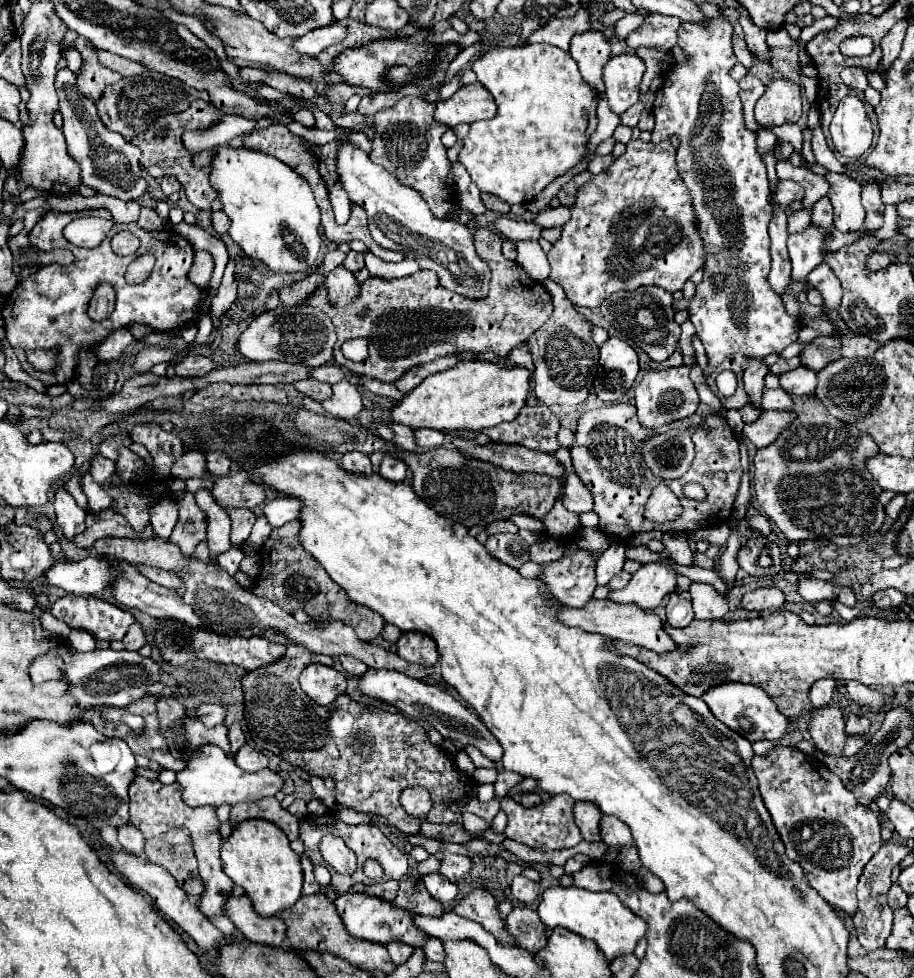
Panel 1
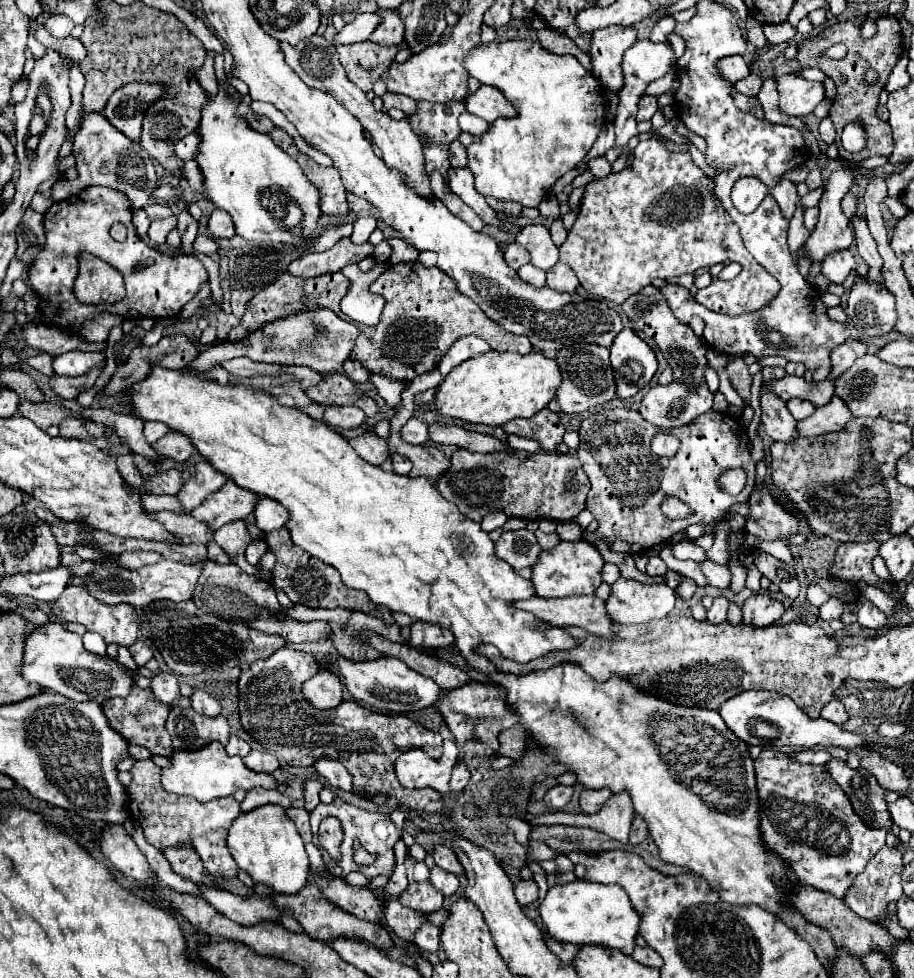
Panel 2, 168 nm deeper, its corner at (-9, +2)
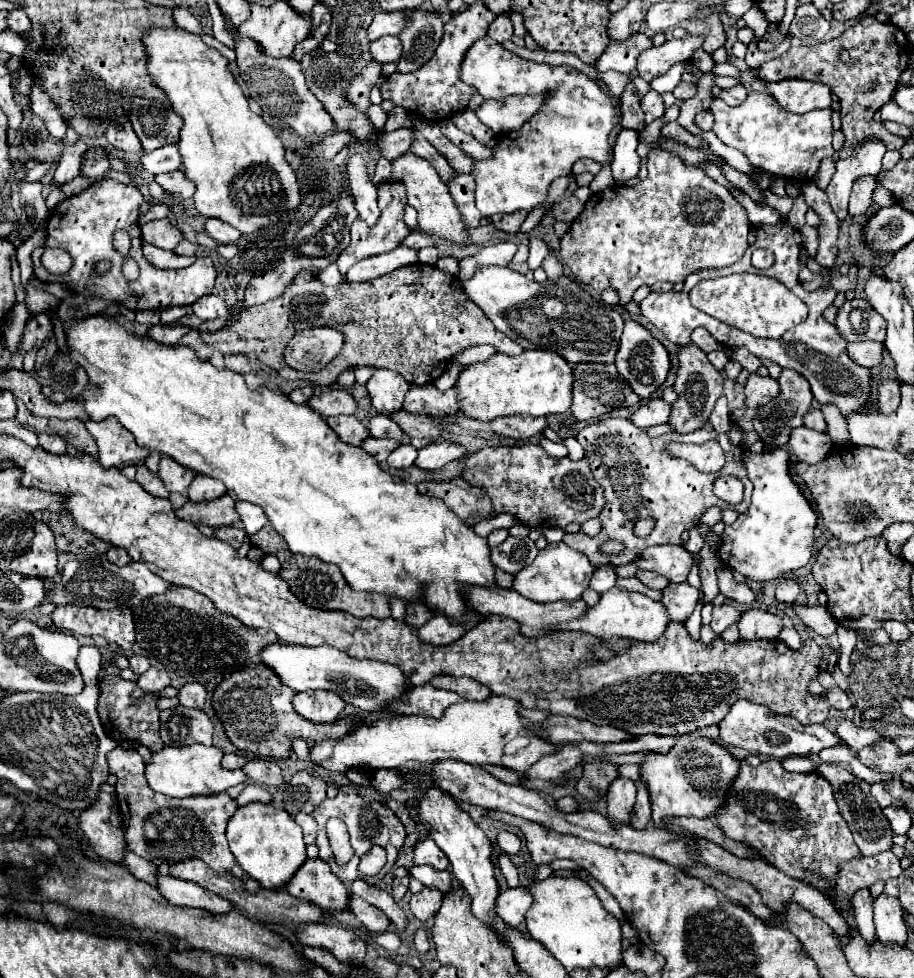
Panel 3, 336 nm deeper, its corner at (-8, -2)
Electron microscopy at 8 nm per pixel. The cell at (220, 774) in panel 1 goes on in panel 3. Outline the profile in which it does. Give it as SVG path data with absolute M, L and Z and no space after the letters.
M192 744L188 748L166 746L158 754L152 754L150 764L146 764L146 780L150 788L164 796L188 798L188 796L214 796L226 792L236 784L246 784L248 776L242 770L226 770L220 764L222 752L214 746Z

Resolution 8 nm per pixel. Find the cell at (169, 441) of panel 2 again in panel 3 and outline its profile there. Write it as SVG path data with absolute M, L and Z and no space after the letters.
M162 456L158 476L164 480L164 484L170 492L186 494L190 482L194 478L194 472L190 468L184 468L182 464L176 464L176 460L172 460L170 456Z

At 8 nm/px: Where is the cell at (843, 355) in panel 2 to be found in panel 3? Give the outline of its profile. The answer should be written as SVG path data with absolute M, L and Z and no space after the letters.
M852 342L846 346L852 362L874 368L882 362L882 342Z

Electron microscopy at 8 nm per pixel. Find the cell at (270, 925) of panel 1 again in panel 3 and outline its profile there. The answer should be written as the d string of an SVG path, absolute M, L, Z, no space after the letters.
M162 874L158 878L158 890L164 898L168 898L172 904L178 906L192 906L192 908L202 908L206 912L212 912L214 916L218 914L228 914L232 910L232 904L214 892L204 890L198 884L192 884L188 880L174 880L168 874Z

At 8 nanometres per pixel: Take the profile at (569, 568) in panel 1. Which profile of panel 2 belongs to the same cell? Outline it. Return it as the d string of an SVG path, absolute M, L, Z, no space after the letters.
M559 542L555 548L541 550L541 556L531 566L531 582L535 594L541 598L565 598L565 596L581 596L593 594L601 584L601 568L603 558L599 550L589 542Z

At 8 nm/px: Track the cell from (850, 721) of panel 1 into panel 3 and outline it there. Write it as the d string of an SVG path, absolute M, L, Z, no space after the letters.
M832 688L832 690L826 694L826 698L828 698L828 704L830 704L832 708L836 708L836 710L848 710L848 708L852 708L852 702L848 700L846 692L842 692L840 688Z

